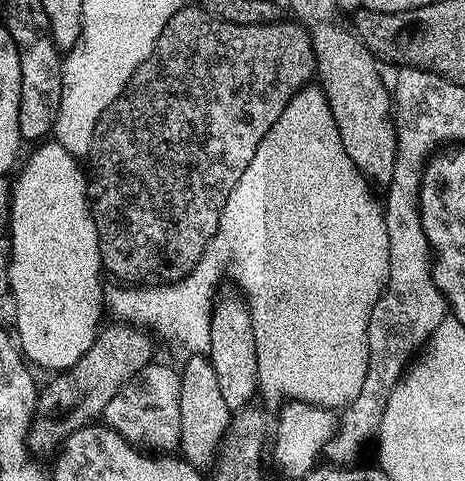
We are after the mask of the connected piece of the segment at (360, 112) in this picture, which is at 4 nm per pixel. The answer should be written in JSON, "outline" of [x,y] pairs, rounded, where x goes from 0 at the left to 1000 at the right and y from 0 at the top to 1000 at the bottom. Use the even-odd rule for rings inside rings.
{"outline":[[[697,33],[667,37],[667,46],[686,46],[671,50],[684,133],[692,146],[692,160],[684,166],[703,200],[733,299],[789,372],[811,385],[837,385],[856,312],[854,260],[841,243],[845,202],[813,146],[811,119],[789,104],[770,75],[735,75],[727,62],[727,37],[712,44]],[[817,218],[830,245],[809,243]]]}

